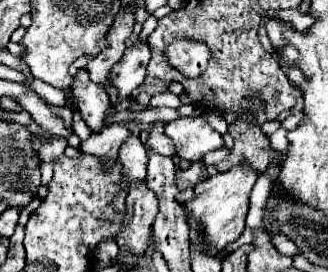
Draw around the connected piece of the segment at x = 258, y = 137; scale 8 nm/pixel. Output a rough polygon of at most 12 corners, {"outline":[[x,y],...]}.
{"outline":[[235,120],[235,144],[219,172],[247,162],[265,172],[279,158],[259,126]]}

